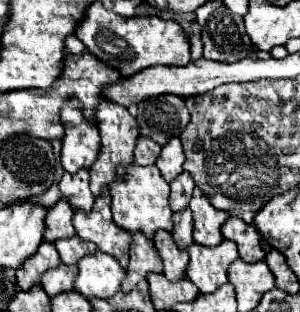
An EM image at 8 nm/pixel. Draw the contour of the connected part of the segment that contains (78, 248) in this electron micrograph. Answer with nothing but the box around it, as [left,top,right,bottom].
[55,235,97,265]

